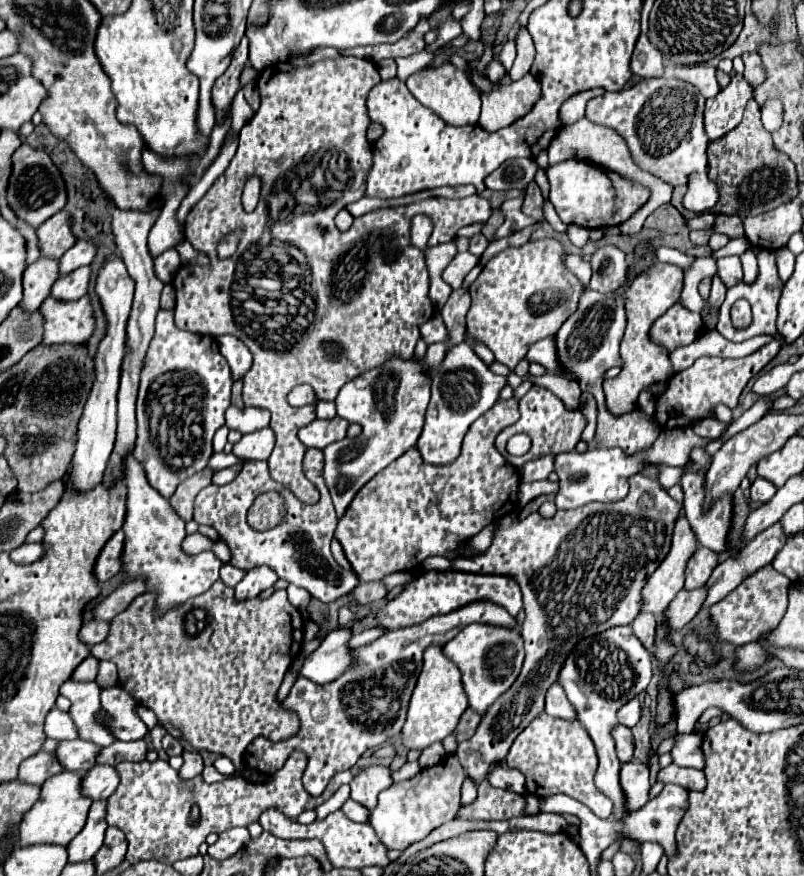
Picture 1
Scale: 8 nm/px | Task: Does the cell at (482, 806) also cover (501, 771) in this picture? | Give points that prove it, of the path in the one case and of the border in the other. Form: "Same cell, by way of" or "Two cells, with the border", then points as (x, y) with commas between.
Two cells, with the border (485, 779), (488, 779), (488, 782), (490, 782), (490, 784), (492, 784), (492, 786), (495, 786), (496, 788), (513, 790), (515, 793), (525, 795)

